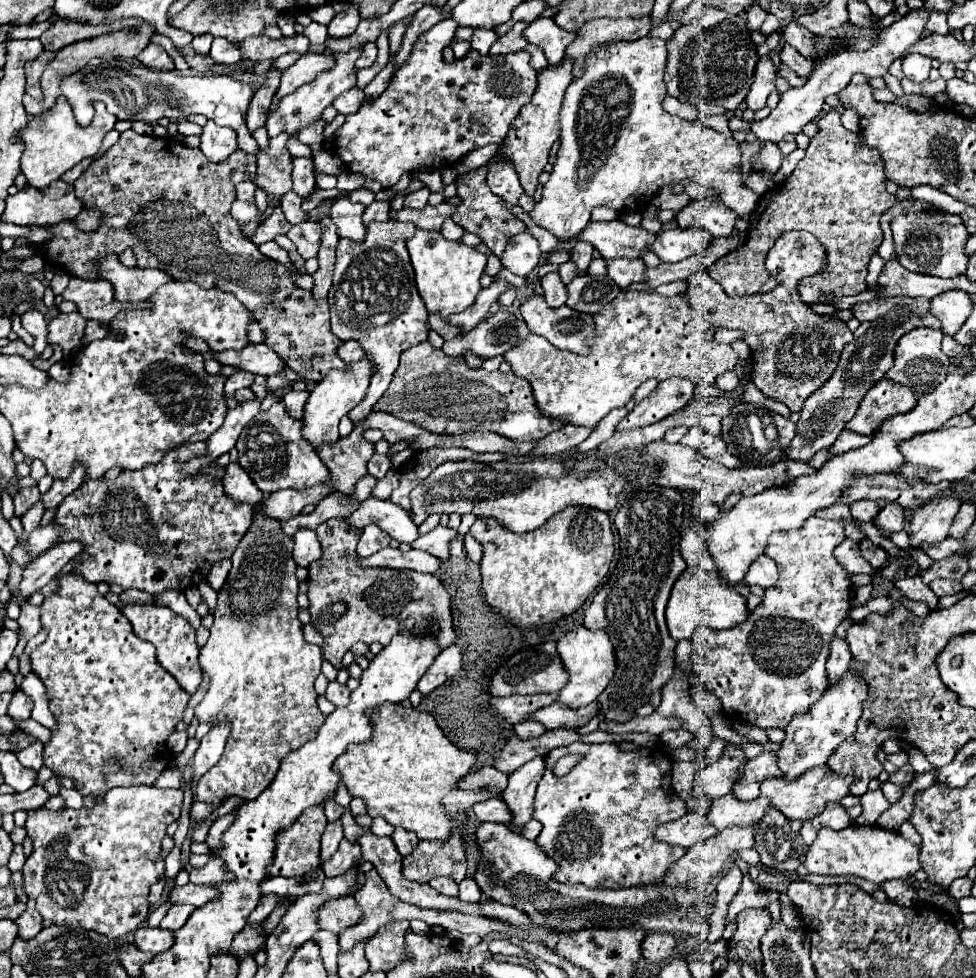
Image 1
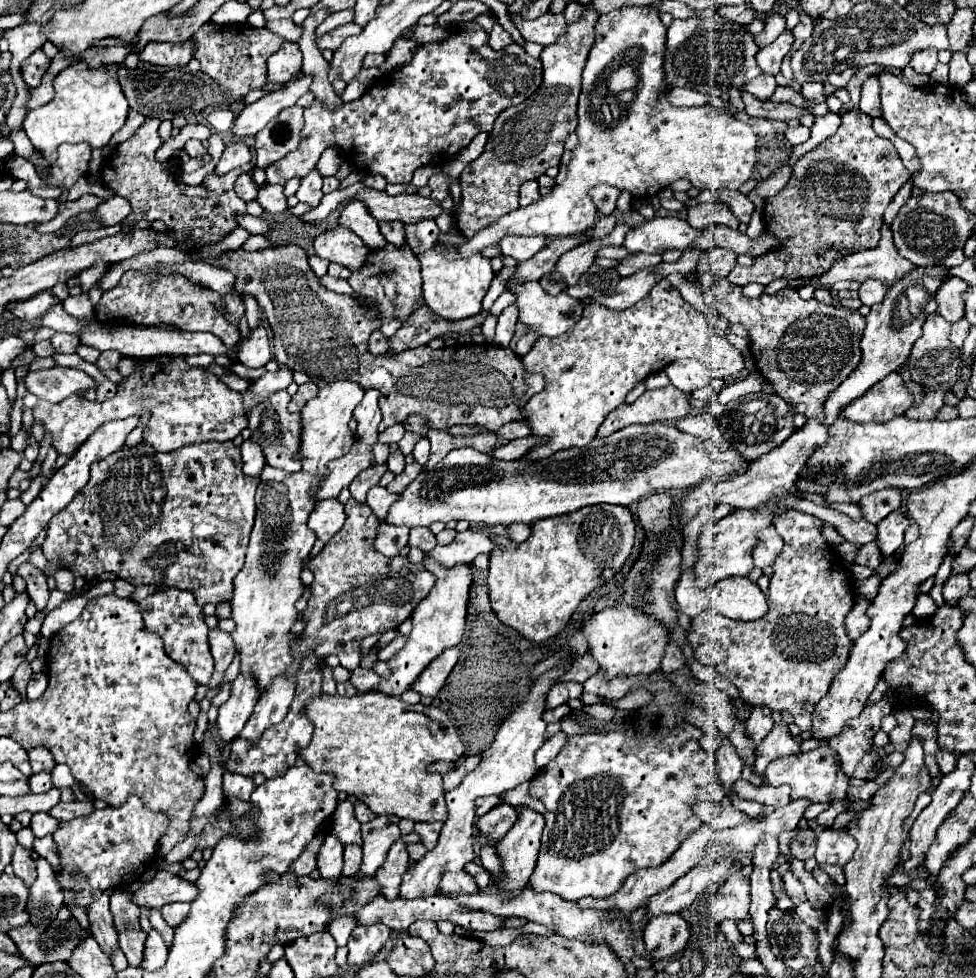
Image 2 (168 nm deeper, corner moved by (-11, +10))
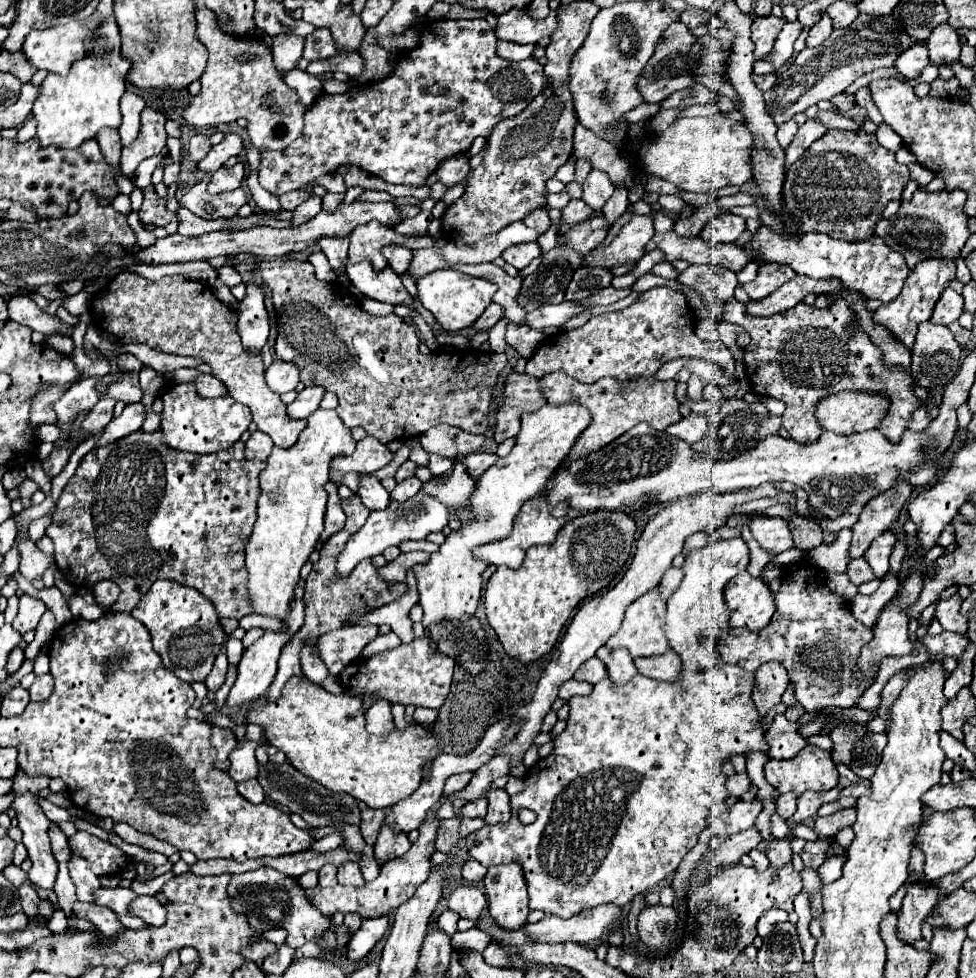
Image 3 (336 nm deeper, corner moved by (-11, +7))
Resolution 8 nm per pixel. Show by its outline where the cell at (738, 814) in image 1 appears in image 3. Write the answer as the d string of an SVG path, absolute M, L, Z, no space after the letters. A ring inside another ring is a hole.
M783 793L777 801L777 813L783 817L783 819L789 819L793 815L793 811L797 811L797 795L789 795L789 793Z

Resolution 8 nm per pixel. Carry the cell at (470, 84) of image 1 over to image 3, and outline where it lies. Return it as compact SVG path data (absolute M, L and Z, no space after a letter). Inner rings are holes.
M475 19L475 21L431 21L427 23L423 29L421 29L421 37L419 37L419 45L411 51L407 51L399 61L395 61L395 67L393 67L393 73L383 79L383 81L377 81L369 87L363 87L363 89L351 89L347 93L341 93L341 95L329 95L329 93L323 93L321 97L315 99L313 107L305 113L305 127L303 127L303 133L297 137L297 141L293 141L289 147L285 147L285 151L259 151L261 153L261 169L259 169L259 183L273 195L283 195L287 191L293 191L293 189L299 189L301 185L325 175L325 173L335 173L339 167L361 167L363 171L369 171L371 175L377 175L381 179L385 179L387 183L397 183L397 185L411 185L411 187L421 187L425 185L427 177L431 173L437 171L437 167L457 155L457 153L463 153L471 147L473 139L475 137L489 137L493 127L503 121L503 119L509 119L509 117L515 117L519 115L531 101L533 97L537 97L543 87L547 85L547 79L545 79L545 73L543 73L543 65L539 65L535 59L525 59L525 61L507 61L507 59L501 59L497 53L497 41L493 39L493 29L485 29L485 19Z

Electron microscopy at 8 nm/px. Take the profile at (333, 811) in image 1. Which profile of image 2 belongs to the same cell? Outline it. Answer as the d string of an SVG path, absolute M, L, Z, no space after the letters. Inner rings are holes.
M349 800L339 802L337 810L331 818L331 832L341 840L341 844L361 844L361 830L359 822L353 814L353 804Z

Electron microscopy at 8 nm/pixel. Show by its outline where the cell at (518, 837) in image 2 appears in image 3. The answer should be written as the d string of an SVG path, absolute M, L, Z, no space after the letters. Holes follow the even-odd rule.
M517 863L489 867L483 879L487 893L487 911L497 927L515 931L523 927L529 915L529 897L523 871Z

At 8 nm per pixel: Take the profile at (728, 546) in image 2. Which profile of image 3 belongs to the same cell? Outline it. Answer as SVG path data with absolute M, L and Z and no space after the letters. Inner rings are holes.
M711 537L707 547L691 551L685 559L683 565L683 581L679 583L679 587L675 589L675 593L667 599L667 615L665 615L665 623L663 623L663 631L665 637L671 645L671 649L681 657L681 679L677 679L677 683L665 683L665 681L653 681L647 679L645 675L635 675L629 683L617 687L617 683L613 683L609 677L601 679L595 687L593 693L587 697L573 697L569 701L569 717L567 717L567 727L565 731L553 741L553 751L549 757L539 759L527 773L523 779L525 789L517 795L511 797L511 819L507 823L499 823L499 825L485 825L483 829L471 833L465 843L467 843L467 851L473 859L477 859L479 863L483 863L483 867L491 867L491 865L499 865L499 863L521 863L521 869L525 871L525 883L527 883L527 891L529 891L529 905L531 909L537 911L545 911L557 917L573 917L583 909L589 907L597 907L601 903L617 903L617 907L625 907L627 903L631 903L631 899L637 893L645 893L647 889L655 887L659 881L671 877L679 863L683 861L683 857L687 855L689 849L693 849L697 845L697 837L699 833L707 827L707 813L709 807L713 805L715 797L719 797L719 793L727 793L725 787L725 775L721 771L723 763L729 761L733 755L747 755L751 751L761 751L767 753L769 745L765 743L765 729L761 725L763 717L757 715L757 709L753 705L751 699L751 691L753 691L753 673L731 673L727 669L727 663L721 659L721 655L717 655L717 651L713 651L713 639L721 639L721 635L725 635L725 631L729 631L729 611L723 599L723 589L729 583L731 577L735 577L737 573L745 571L749 563L749 549L747 543L743 539L715 539ZM521 807L527 807L531 811L537 813L535 823L531 825L523 825L517 819L517 811Z

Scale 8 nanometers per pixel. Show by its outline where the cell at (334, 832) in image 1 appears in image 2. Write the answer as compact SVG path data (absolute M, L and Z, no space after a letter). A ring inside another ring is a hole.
M327 834L317 854L317 870L323 878L337 878L341 876L341 868L343 868L343 846L333 834Z

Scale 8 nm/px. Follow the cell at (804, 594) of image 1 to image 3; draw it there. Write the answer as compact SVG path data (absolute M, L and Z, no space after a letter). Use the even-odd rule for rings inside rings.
M815 567L789 569L785 583L775 595L777 611L771 623L761 631L729 629L727 637L717 643L717 651L723 659L751 673L765 661L781 661L795 683L795 697L805 711L821 711L827 707L847 709L865 693L861 687L861 671L857 671L857 655L873 639L873 631L853 619L845 599L817 585L819 575Z

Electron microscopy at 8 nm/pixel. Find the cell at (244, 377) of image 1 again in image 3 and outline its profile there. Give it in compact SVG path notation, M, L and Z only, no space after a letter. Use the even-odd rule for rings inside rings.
M247 283L247 295L239 303L239 335L247 351L261 353L263 345L269 337L269 313L265 307L265 291L255 285Z

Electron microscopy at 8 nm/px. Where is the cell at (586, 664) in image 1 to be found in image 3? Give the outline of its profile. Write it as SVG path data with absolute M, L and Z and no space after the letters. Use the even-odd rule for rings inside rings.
M653 587L643 597L639 597L635 603L631 603L625 611L625 619L621 629L609 637L607 647L625 647L629 649L631 657L649 657L649 655L663 655L669 649L669 643L665 639L665 633L661 631L665 619L665 601L661 599L661 587Z

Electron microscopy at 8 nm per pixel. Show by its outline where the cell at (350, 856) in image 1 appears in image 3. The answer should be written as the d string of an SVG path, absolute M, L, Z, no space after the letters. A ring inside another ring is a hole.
M343 863L343 865L339 865L337 881L339 881L339 885L355 885L355 887L363 885L365 879L361 875L359 863Z

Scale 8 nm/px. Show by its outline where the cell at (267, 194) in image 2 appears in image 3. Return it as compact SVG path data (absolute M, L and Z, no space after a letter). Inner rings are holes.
M297 189L297 191L289 191L289 193L281 195L281 197L279 197L279 203L281 203L281 207L283 207L285 211L293 211L295 207L299 207L299 205L303 203L303 199L309 199L309 197L311 197L309 191Z

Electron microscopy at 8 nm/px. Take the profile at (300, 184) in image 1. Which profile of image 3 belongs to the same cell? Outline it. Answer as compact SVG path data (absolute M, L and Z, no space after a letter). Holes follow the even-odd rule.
M311 197L307 199L305 203L301 203L295 211L293 211L293 217L291 217L291 225L301 225L301 223L307 223L309 219L313 219L317 213L321 211L321 197Z

